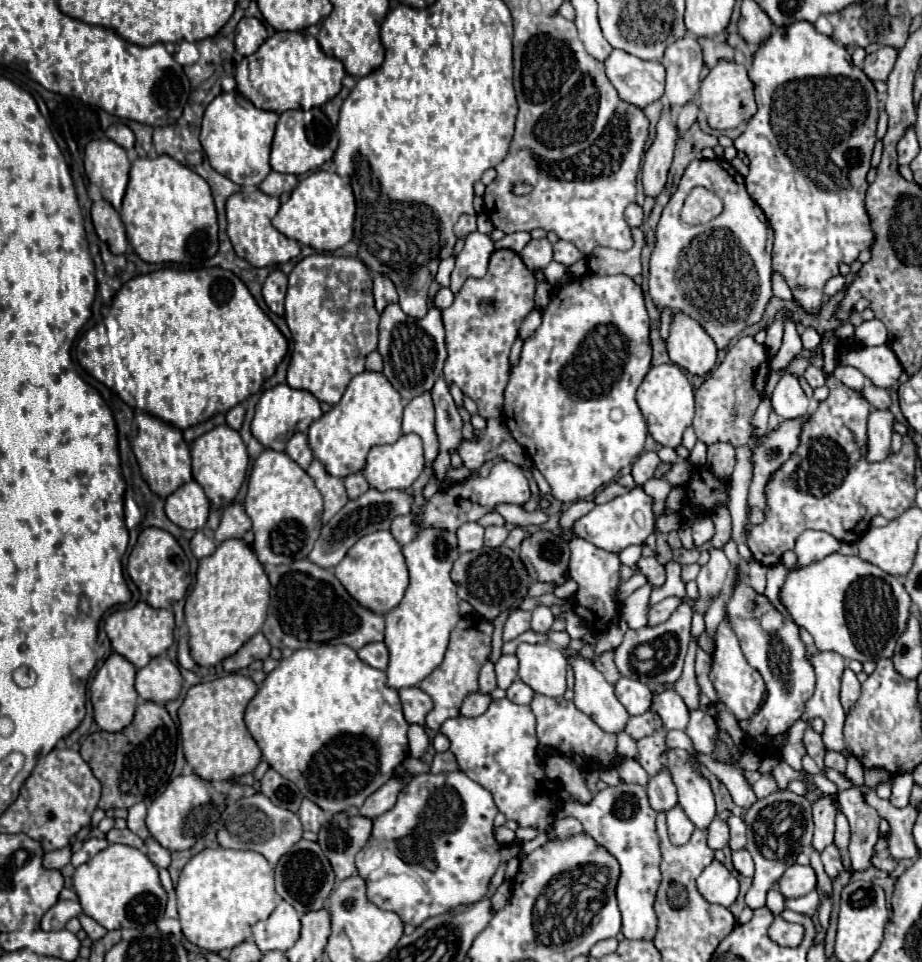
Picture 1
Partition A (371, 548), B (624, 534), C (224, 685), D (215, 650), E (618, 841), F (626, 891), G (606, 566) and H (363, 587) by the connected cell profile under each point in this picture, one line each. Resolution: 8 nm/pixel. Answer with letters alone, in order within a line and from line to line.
A H
B
C
D
E F
G

